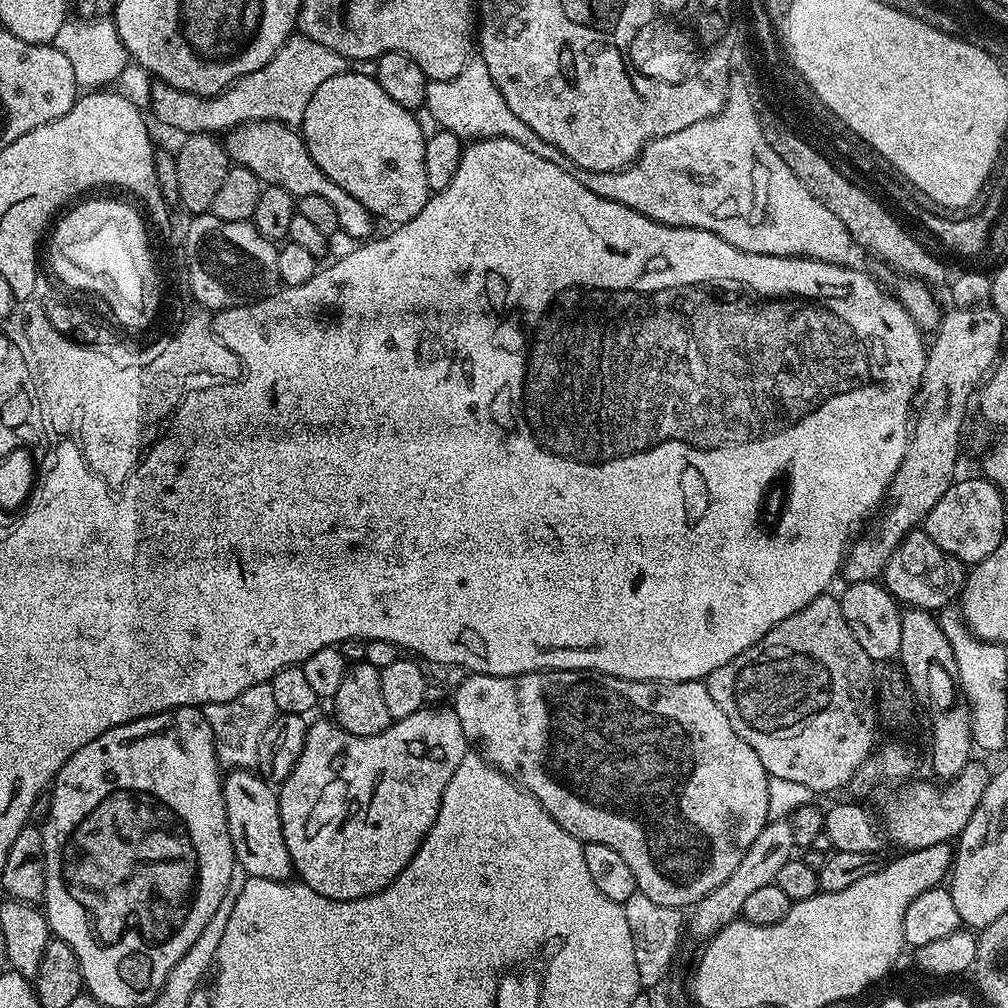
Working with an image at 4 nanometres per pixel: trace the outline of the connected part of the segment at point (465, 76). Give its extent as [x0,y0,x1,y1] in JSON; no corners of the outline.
[426,58,562,161]

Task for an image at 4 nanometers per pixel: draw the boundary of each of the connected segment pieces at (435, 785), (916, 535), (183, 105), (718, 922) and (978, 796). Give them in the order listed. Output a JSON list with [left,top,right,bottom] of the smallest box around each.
[[278,706,470,900],[882,530,966,610],[152,34,375,134],[686,819,796,938],[880,758,990,850]]

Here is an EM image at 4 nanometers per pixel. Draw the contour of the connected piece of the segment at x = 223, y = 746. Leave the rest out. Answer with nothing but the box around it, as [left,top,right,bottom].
[202,683,278,769]

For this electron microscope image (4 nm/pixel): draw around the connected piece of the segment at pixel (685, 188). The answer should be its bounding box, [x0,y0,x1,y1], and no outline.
[580,75,858,265]

